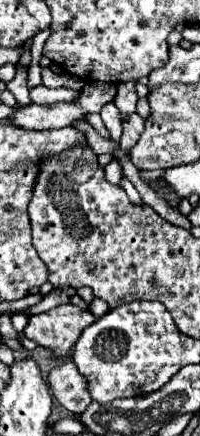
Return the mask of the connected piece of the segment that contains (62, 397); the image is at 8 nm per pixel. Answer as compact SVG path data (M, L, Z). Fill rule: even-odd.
M67 361L49 373L49 387L55 395L55 399L71 413L83 413L87 405L91 403L87 381L77 371L73 361Z

